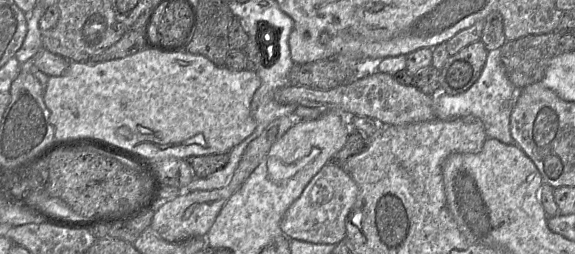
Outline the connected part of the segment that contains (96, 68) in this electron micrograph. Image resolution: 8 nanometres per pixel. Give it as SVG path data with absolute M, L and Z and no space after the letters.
M144 49L124 58L100 63L70 62L60 76L49 77L43 99L58 146L100 143L117 147L149 160L186 159L230 152L256 128L251 101L261 84L257 72L218 66L207 57L187 50L163 53Z

